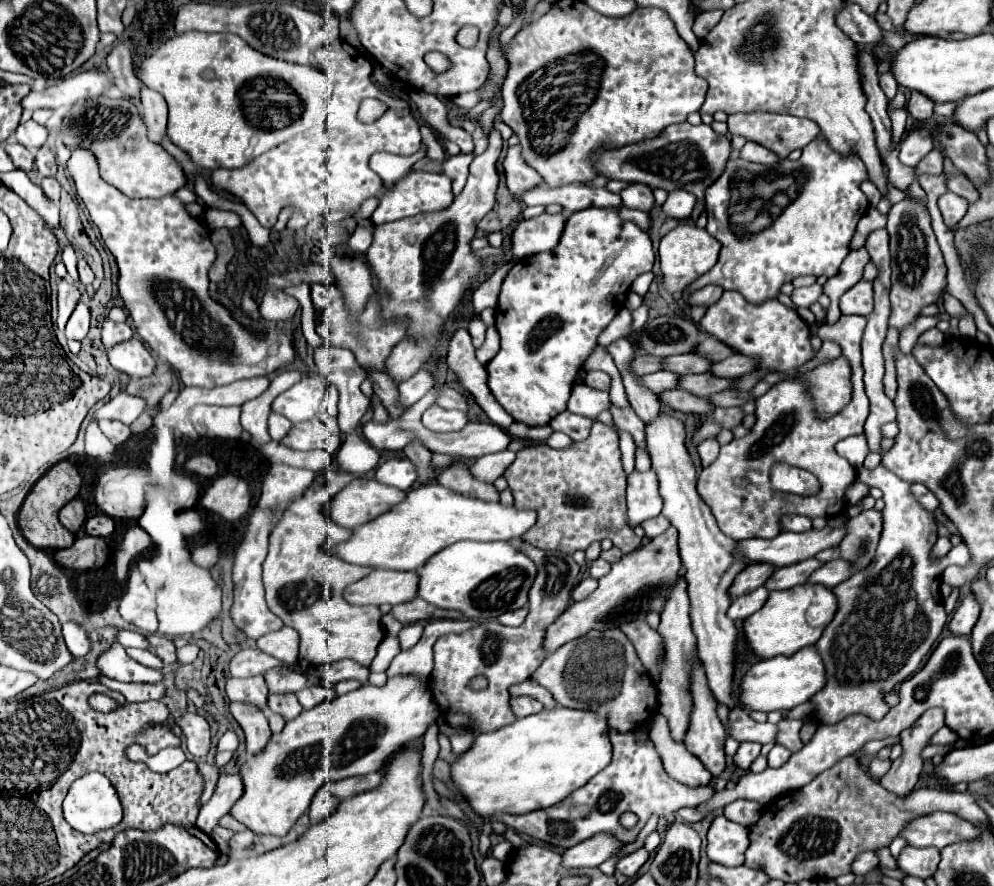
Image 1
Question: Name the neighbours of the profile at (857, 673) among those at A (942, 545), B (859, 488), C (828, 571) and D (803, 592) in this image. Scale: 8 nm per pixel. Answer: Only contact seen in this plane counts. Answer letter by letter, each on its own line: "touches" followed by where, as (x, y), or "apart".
A: touches (931, 549)
B: touches (864, 482)
C: touches (842, 580)
D: touches (832, 618)

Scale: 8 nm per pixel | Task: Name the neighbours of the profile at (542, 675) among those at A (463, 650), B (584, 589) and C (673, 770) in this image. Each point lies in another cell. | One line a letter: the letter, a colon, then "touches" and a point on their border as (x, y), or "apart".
A: touches (538, 666)
B: apart
C: touches (652, 720)

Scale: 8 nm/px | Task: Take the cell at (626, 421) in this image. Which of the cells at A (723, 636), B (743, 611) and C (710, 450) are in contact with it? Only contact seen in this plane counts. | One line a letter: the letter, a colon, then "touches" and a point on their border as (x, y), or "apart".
A: touches (644, 438)
B: apart
C: apart

